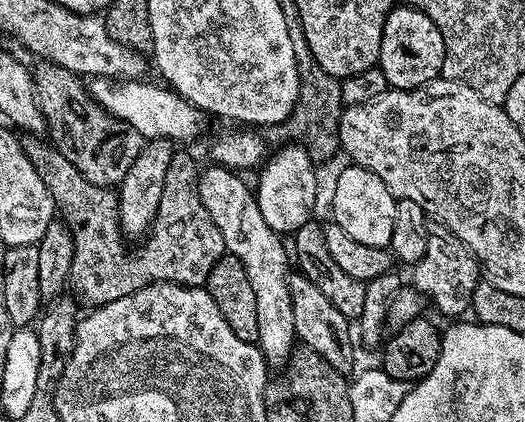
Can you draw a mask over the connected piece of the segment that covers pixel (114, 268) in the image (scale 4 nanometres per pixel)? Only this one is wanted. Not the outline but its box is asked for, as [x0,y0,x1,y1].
[21,133,225,309]

